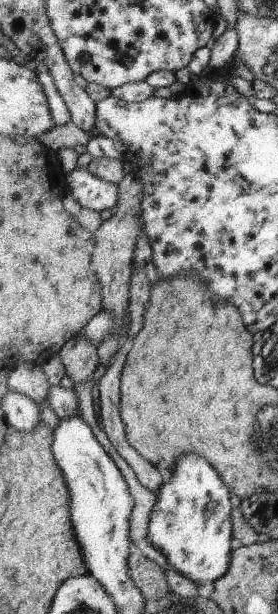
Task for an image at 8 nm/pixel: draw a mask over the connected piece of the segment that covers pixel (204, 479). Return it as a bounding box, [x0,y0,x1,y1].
[150,455,233,586]

